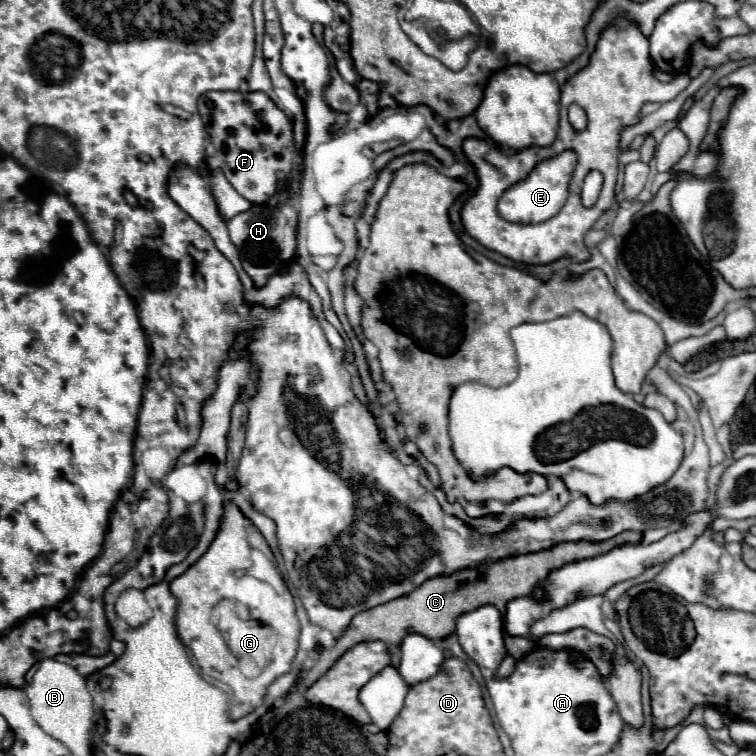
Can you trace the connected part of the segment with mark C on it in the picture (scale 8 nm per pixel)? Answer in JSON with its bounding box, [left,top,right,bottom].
[300,532,642,690]

